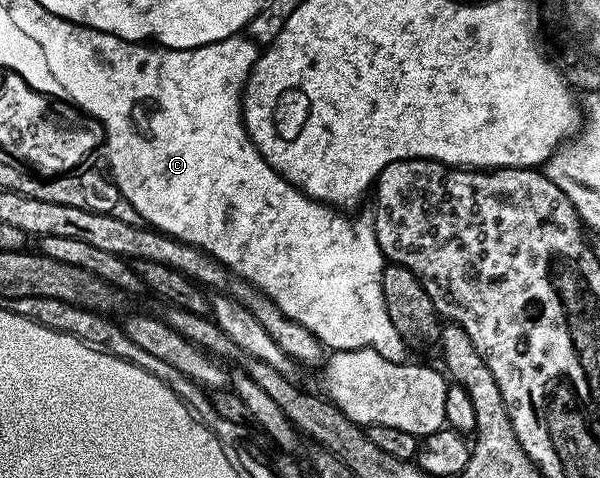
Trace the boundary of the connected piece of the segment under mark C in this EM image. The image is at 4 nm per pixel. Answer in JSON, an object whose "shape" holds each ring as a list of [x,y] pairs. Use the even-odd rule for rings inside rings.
{"shape":[[[79,25],[79,58],[77,66],[71,68],[65,85],[70,94],[75,95],[87,110],[92,111],[103,125],[103,134],[107,138],[107,162],[110,177],[114,179],[117,188],[123,193],[123,198],[140,213],[148,227],[160,230],[179,242],[188,242],[219,261],[231,271],[232,275],[244,278],[246,282],[256,286],[258,290],[268,294],[297,324],[309,328],[313,336],[317,336],[324,347],[336,350],[376,350],[394,362],[404,361],[408,357],[403,335],[393,328],[393,320],[389,320],[389,312],[385,308],[383,295],[383,267],[385,259],[377,244],[375,235],[375,219],[370,213],[360,218],[346,218],[346,213],[326,202],[316,202],[302,194],[295,186],[289,185],[279,173],[261,156],[261,152],[251,142],[247,129],[243,127],[243,112],[241,99],[243,87],[247,84],[247,76],[255,65],[257,57],[256,43],[250,37],[236,36],[220,42],[210,42],[192,50],[168,50],[158,44],[140,44],[127,42],[104,30],[94,30],[91,26]]]}

